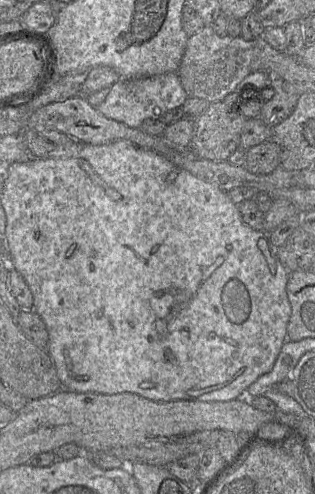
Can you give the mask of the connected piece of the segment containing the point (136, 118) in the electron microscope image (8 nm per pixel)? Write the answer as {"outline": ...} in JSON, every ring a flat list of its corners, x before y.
{"outline":[[169,72,146,78,118,80,110,87,105,100,96,109,108,119,138,129,144,120,158,118,181,107,187,97,177,73]]}

